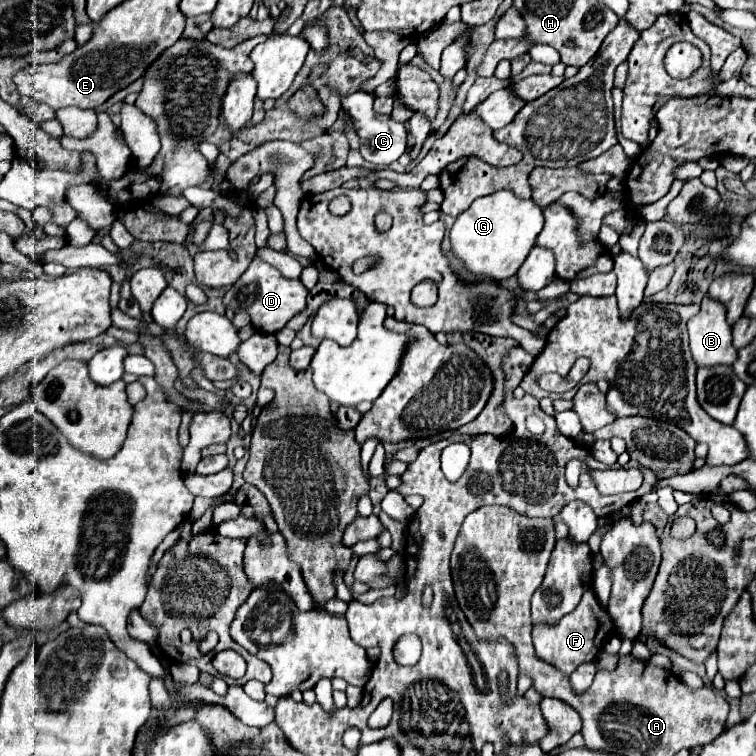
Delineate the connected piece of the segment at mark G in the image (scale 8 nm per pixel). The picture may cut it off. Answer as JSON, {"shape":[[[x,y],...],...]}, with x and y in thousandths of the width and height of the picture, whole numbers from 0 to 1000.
{"shape":[[[672,251],[656,254],[651,259],[627,265],[624,272],[603,288],[595,304],[598,336],[601,341],[611,344],[616,357],[622,357],[632,370],[664,373],[685,360],[717,299],[717,278],[704,265],[688,265]]]}

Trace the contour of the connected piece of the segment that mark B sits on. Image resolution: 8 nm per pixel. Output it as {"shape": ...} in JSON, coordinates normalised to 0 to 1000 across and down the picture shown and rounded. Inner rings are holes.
{"shape":[[[937,392],[929,397],[926,413],[910,426],[913,466],[923,484],[971,481],[974,460],[968,458],[968,434],[960,426],[958,405]]]}

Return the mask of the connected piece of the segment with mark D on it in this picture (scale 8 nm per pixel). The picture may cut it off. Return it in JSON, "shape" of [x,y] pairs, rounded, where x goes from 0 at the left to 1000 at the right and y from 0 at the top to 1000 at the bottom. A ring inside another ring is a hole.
{"shape":[[[336,341],[328,357],[307,376],[307,381],[296,389],[296,405],[310,413],[325,413],[339,437],[352,442],[365,442],[378,431],[378,426],[397,415],[405,407],[407,381],[397,370],[386,370],[373,365],[365,354],[354,352],[352,347]]]}

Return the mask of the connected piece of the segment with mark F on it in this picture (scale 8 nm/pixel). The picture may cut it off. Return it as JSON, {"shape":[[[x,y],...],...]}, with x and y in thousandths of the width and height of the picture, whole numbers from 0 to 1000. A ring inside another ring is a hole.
{"shape":[[[775,780],[767,799],[762,807],[749,812],[741,823],[735,825],[706,825],[704,833],[704,847],[709,857],[709,868],[733,884],[738,884],[746,894],[754,894],[767,878],[783,876],[796,857],[799,847],[815,836],[804,810],[794,802],[786,780]]]}

